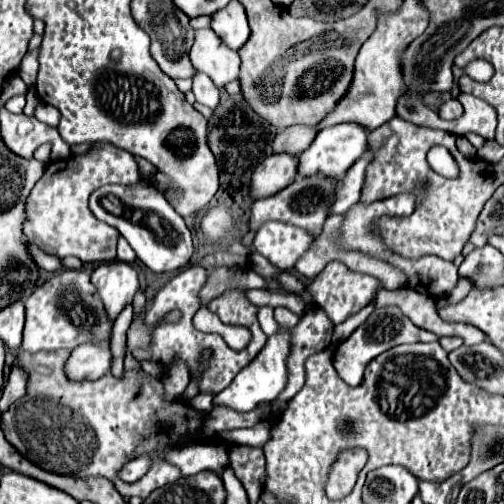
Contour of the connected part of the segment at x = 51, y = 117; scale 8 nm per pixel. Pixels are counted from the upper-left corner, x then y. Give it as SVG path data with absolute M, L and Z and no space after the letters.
M38 103L36 105L36 119L50 125L50 127L58 127L58 121L60 121L60 113L52 107L52 105L44 105L44 103Z

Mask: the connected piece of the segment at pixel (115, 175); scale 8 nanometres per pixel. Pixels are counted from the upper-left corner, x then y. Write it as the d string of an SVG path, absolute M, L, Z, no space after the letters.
M96 143L86 155L72 155L62 161L46 165L44 175L28 195L28 217L24 221L24 235L54 257L78 257L82 263L116 261L118 231L98 221L88 209L88 195L100 185L138 183L140 173L132 155L110 143Z

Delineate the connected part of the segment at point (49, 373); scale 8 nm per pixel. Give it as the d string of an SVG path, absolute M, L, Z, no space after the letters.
M60 349L60 351L40 351L40 353L24 353L20 351L14 357L14 365L26 369L28 373L28 389L26 395L16 401L6 413L2 413L2 431L6 439L34 465L60 473L60 475L72 475L72 477L92 477L92 475L102 475L110 479L118 493L128 499L132 495L138 497L148 497L154 489L164 487L168 483L174 483L180 479L180 471L166 463L166 461L156 461L152 469L146 473L136 483L124 483L118 479L116 471L124 467L128 461L136 459L138 455L144 453L154 453L156 447L172 447L184 437L194 437L196 433L204 441L220 441L218 433L226 429L236 429L236 427L254 427L260 421L260 409L254 409L250 413L236 413L226 407L214 407L210 413L194 411L190 405L184 405L182 401L164 401L164 387L162 381L156 377L146 375L144 371L124 371L122 379L116 379L112 373L96 379L96 381L78 381L72 383L64 375L64 363L68 359L70 351Z

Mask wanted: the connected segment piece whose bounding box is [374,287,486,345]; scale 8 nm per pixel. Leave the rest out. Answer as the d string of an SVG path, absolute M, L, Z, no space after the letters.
M402 287L396 291L382 289L376 295L374 303L376 303L376 307L398 305L416 327L426 329L436 335L458 335L464 339L464 345L476 345L476 343L486 341L484 333L480 333L480 329L476 329L472 325L442 321L432 297L424 297L424 293L412 293L412 289L408 289L408 287Z

